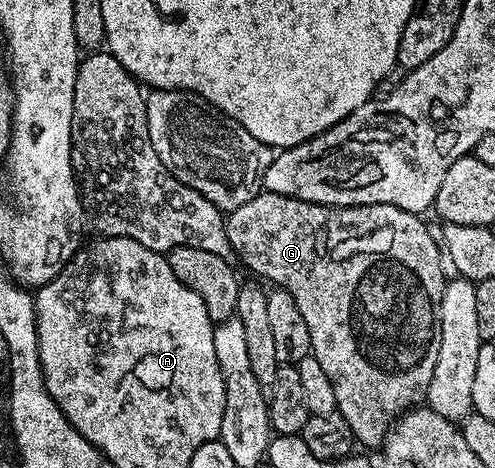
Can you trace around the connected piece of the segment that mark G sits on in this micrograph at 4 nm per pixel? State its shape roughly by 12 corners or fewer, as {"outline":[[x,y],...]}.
{"outline":[[263,190],[230,250],[292,293],[381,448],[432,385],[447,276],[396,205]]}

